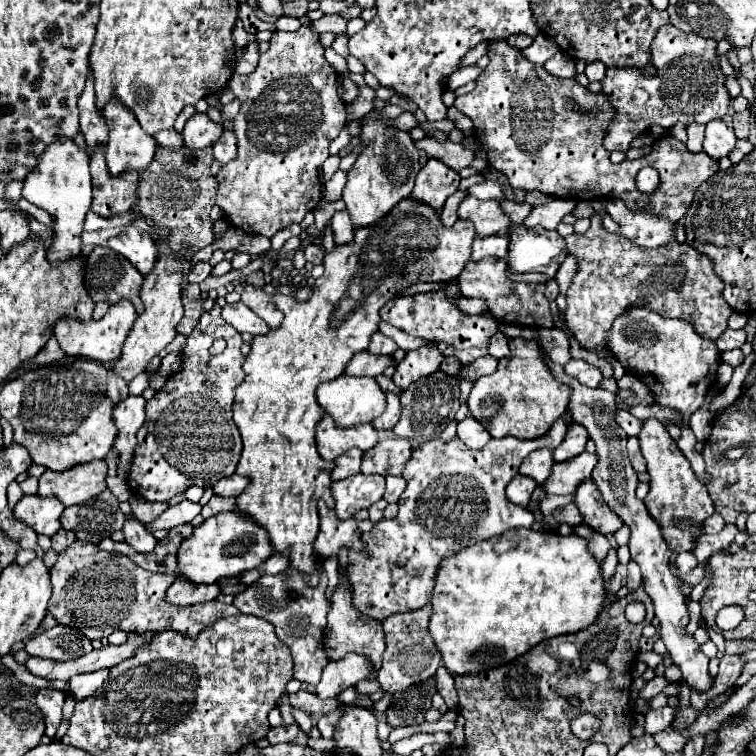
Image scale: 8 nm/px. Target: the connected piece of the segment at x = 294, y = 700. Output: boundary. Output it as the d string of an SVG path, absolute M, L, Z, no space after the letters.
M299 690L293 695L289 695L289 701L293 707L311 713L311 715L325 715L329 711L335 711L339 707L337 699L317 699L313 693L307 690Z

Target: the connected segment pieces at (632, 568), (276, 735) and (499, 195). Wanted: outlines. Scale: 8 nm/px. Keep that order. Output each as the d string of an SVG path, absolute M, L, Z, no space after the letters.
M633 561L627 565L629 569L629 575L627 575L627 589L629 589L629 595L637 593L639 587L641 587L641 571L637 569L637 565L633 565Z
M293 723L293 725L279 725L279 727L271 727L269 733L265 735L265 739L271 743L271 745L277 745L277 743L289 743L289 741L295 741L299 733L299 725Z
M489 179L471 185L471 187L467 189L467 193L469 193L469 195L475 195L477 199L495 199L495 201L505 199L505 197L503 197L503 191L501 191L501 185L499 185L497 181L489 181Z

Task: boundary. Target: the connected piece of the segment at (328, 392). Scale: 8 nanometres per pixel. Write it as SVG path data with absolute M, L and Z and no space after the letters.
M337 377L329 383L321 383L315 391L317 403L325 409L327 415L333 417L337 427L353 427L361 423L371 423L385 411L385 393L377 385L373 377Z

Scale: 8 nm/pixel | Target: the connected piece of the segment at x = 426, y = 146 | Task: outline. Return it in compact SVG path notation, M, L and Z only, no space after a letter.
M425 137L425 139L415 141L415 147L419 151L425 151L429 159L443 161L453 171L469 167L471 161L473 161L473 151L471 149L467 149L467 147L459 145L459 143L451 143L451 141L439 143L439 141L433 141L433 139Z

